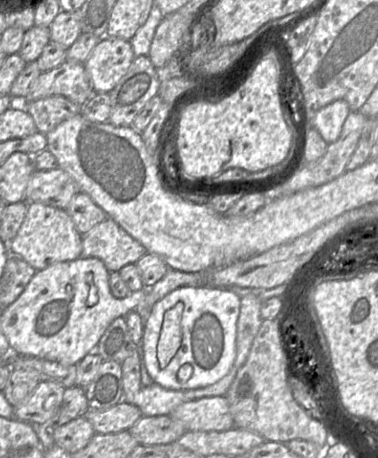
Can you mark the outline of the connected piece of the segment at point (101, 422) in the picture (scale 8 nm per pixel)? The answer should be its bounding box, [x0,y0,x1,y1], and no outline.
[85,400,142,434]

